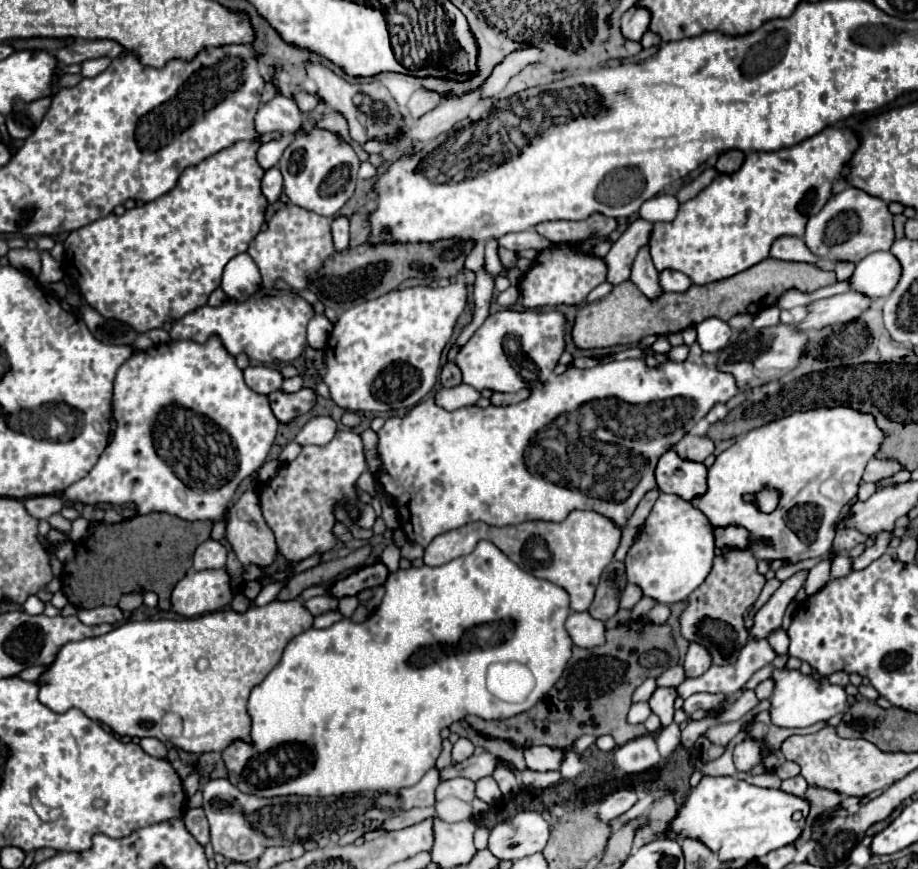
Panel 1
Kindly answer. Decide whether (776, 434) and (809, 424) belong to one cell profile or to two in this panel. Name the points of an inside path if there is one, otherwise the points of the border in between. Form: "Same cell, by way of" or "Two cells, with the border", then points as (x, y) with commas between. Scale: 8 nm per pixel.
Same cell, by way of (792, 431)

